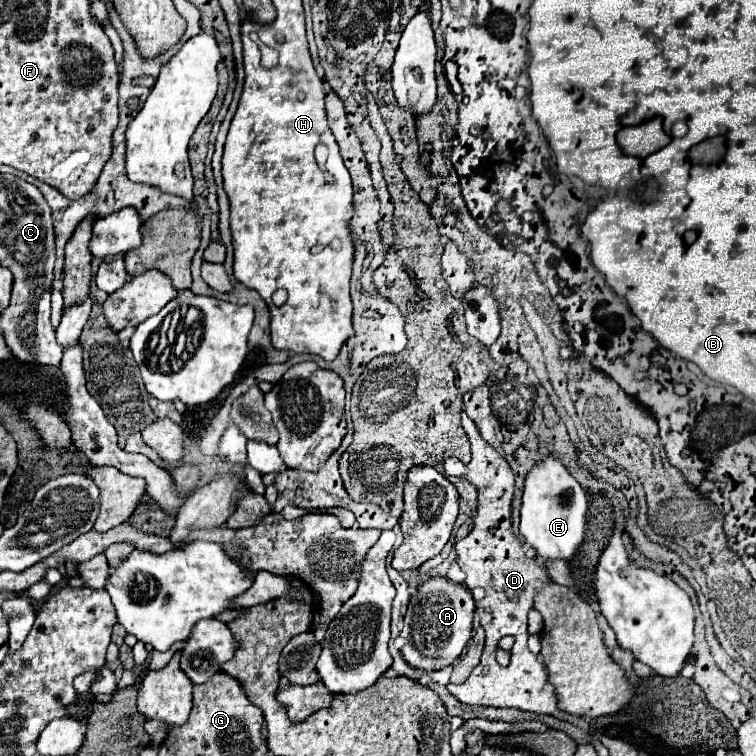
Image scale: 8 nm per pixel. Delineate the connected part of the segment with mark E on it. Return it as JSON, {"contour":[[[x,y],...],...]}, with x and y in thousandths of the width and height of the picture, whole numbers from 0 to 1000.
{"contour":[[[725,601],[720,608],[709,611],[701,619],[693,635],[688,706],[704,725],[712,728],[709,738],[714,738],[717,743],[730,738],[754,741],[772,714],[775,677],[778,677],[775,651],[762,638],[762,632],[749,622],[743,608],[730,606],[730,601]]]}

